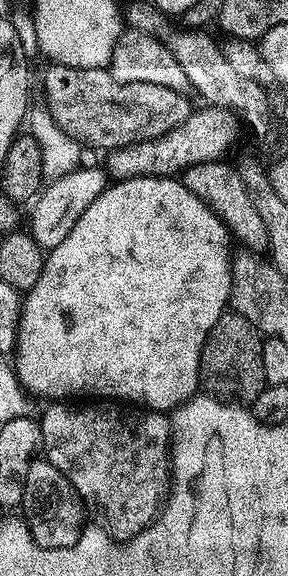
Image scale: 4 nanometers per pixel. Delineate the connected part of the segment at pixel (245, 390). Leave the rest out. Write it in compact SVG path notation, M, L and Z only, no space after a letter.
M228 310L209 330L199 350L199 378L210 395L240 406L250 405L267 387L263 365L263 341L258 328L254 328L240 312Z

